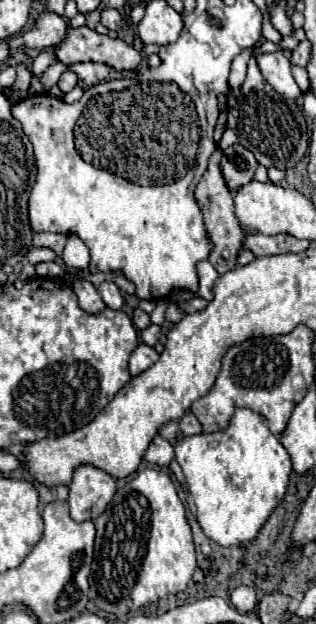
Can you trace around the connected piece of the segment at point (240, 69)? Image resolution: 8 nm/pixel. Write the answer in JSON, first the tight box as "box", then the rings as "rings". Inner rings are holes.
{"box":[230,49,252,89],"rings":[[[246,49],[242,51],[238,57],[234,57],[232,61],[232,71],[230,71],[230,87],[232,89],[238,89],[242,83],[244,83],[244,77],[246,77],[246,65],[248,65],[248,59],[252,57],[252,49]]]}

